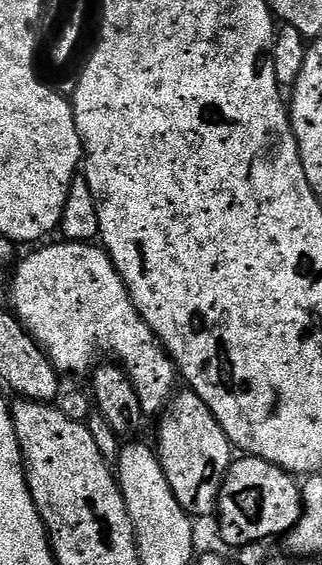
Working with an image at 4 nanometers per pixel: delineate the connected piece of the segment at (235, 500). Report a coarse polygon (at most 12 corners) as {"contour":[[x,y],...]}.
{"contour":[[240,456],[215,513],[243,548],[287,535],[304,514],[287,470]]}

